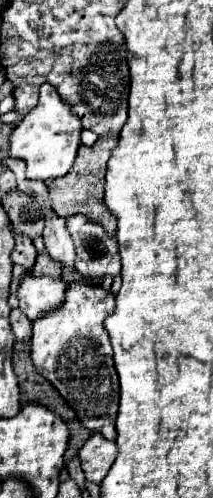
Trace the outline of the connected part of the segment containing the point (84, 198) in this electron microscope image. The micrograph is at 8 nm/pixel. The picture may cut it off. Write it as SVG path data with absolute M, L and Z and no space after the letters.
M106 134L106 136L100 136L94 146L80 146L72 170L64 178L50 182L50 204L58 216L66 218L74 214L84 214L88 218L94 218L100 226L104 226L108 234L116 232L116 218L108 212L104 204L106 162L112 156L112 150L116 148L116 144L118 144L118 138L114 134Z

